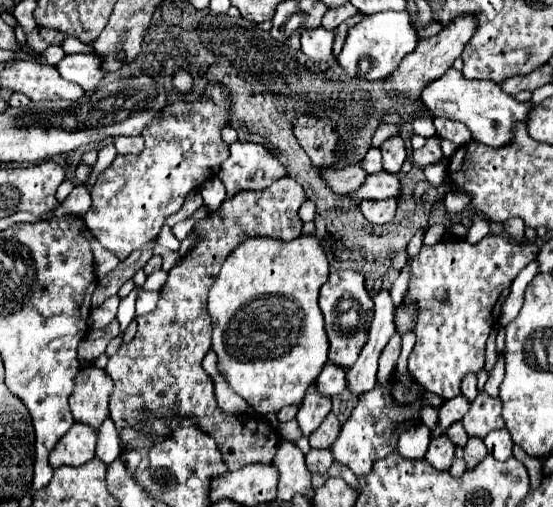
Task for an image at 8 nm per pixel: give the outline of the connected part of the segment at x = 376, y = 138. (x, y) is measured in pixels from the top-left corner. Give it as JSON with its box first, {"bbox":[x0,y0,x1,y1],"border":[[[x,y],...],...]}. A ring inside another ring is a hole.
{"bbox":[371,123,401,147],"border":[[[381,123],[381,125],[377,127],[377,131],[375,131],[375,135],[373,135],[371,145],[373,145],[373,147],[379,147],[387,137],[397,135],[399,129],[401,129],[401,125],[387,125],[387,123]]]}

